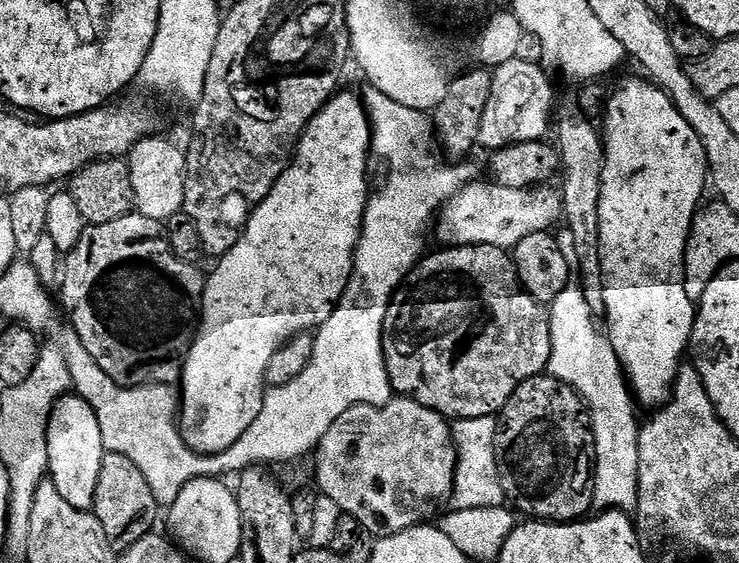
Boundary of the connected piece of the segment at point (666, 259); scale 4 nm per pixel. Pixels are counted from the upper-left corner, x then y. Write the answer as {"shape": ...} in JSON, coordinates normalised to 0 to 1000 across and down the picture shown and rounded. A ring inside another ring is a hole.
{"shape":[[[865,140],[842,144],[839,158],[824,178],[821,172],[816,194],[817,293],[809,394],[817,481],[817,561],[823,568],[820,595],[859,709],[888,728],[909,707],[915,663],[927,645],[942,570],[943,542],[931,526],[926,494],[926,449],[931,446],[936,389],[949,368],[953,334],[955,341],[958,282],[945,238],[939,238],[939,224],[917,202],[908,174],[881,142]]]}

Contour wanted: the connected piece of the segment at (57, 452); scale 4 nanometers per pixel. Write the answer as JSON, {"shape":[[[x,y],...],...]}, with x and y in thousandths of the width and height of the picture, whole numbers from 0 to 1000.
{"shape":[[[101,700],[76,712],[65,744],[65,845],[95,899],[112,909],[127,899],[127,870],[133,870],[133,842],[138,837],[141,806],[133,735],[127,735],[122,714]]]}

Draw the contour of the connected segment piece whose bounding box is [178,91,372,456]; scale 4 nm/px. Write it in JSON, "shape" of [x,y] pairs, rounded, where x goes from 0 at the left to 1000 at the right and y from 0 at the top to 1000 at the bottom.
{"shape":[[[464,163],[451,171],[438,187],[436,197],[419,215],[417,229],[407,242],[405,256],[401,258],[401,268],[390,298],[376,316],[376,323],[368,332],[360,353],[340,371],[323,430],[306,453],[296,456],[294,469],[298,471],[288,480],[287,490],[284,483],[280,492],[276,506],[273,552],[268,561],[268,581],[263,590],[260,616],[254,620],[254,636],[249,641],[246,694],[244,696],[241,726],[241,758],[252,792],[257,792],[273,810],[287,810],[291,803],[306,801],[311,792],[317,792],[317,785],[322,785],[322,778],[327,778],[327,771],[333,771],[333,764],[338,764],[344,742],[349,742],[349,735],[355,728],[360,694],[357,666],[365,636],[371,636],[371,629],[388,604],[396,604],[399,597],[426,586],[438,575],[441,565],[447,565],[456,536],[463,529],[471,506],[471,496],[476,492],[476,462],[482,455],[482,432],[487,426],[487,403],[493,393],[493,375],[498,364],[501,339],[503,226],[498,218],[498,199],[493,194],[491,176],[483,165],[480,171],[476,163]]]}

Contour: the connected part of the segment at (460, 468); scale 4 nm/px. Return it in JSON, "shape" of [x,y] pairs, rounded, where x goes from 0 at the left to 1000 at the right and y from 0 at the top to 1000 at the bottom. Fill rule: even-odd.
{"shape":[[[671,739],[618,746],[612,753],[612,778],[617,785],[616,863],[609,883],[617,904],[666,904],[683,897],[685,883],[674,844],[671,817]]]}

